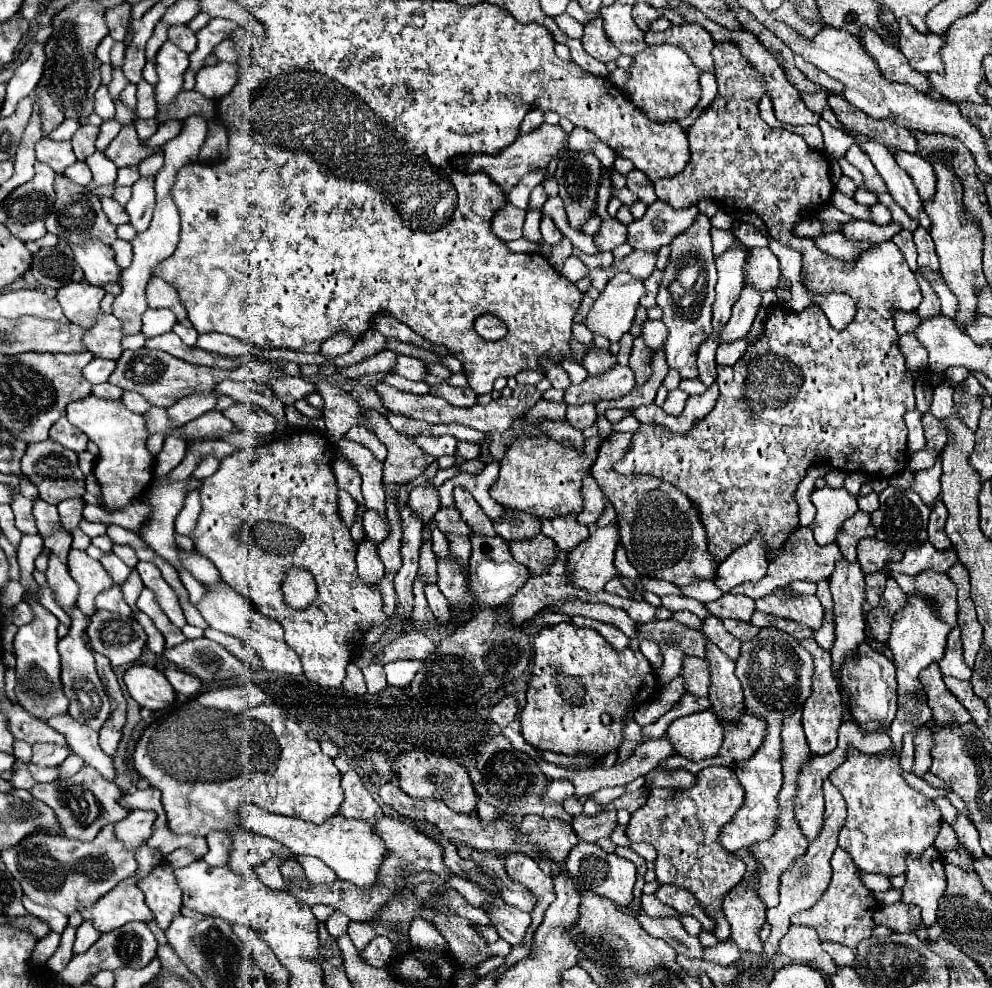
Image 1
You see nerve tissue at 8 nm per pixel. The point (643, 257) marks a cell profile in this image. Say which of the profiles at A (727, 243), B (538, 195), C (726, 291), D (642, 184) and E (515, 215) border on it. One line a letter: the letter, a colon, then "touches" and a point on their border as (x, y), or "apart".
A: apart
B: apart
C: apart
D: apart
E: apart

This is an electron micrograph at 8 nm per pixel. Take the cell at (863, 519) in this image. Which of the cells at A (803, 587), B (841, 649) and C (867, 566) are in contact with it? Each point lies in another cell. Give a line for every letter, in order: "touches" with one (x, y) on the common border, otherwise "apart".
A: apart
B: touches (849, 559)
C: touches (857, 545)

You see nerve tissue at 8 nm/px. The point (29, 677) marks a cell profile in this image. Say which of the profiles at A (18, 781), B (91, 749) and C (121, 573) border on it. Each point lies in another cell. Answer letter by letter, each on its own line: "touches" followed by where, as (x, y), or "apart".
A: apart
B: touches (55, 715)
C: apart

